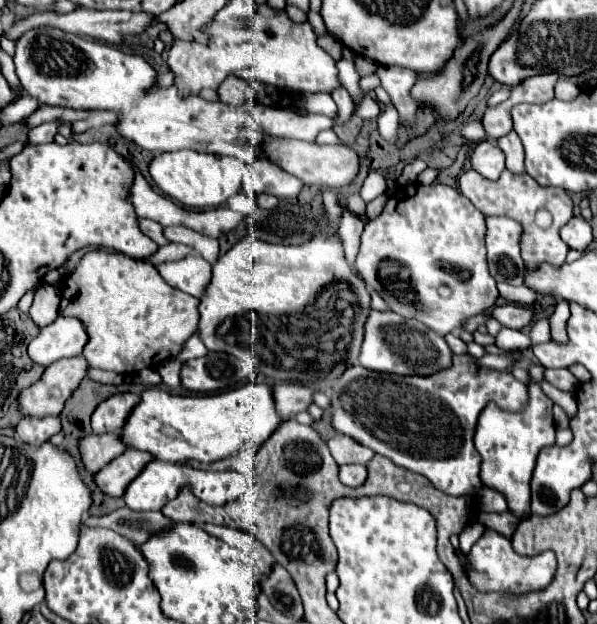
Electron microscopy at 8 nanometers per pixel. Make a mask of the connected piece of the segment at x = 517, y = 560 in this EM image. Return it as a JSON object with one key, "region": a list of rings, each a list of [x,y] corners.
{"region":[[[489,527],[481,535],[481,539],[471,547],[471,551],[459,553],[459,557],[467,561],[469,579],[479,591],[503,591],[503,593],[517,593],[517,595],[547,587],[551,583],[551,579],[555,575],[555,567],[557,567],[553,551],[545,551],[537,557],[517,555],[511,547],[509,537],[497,533]]]}

